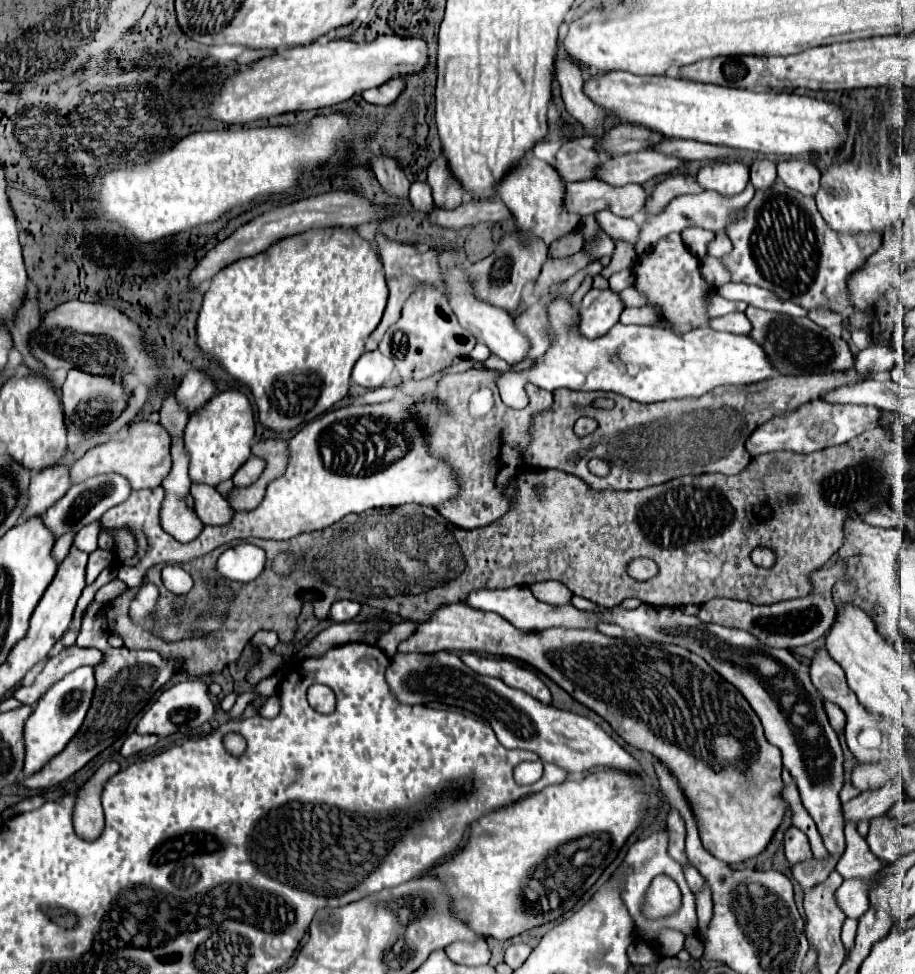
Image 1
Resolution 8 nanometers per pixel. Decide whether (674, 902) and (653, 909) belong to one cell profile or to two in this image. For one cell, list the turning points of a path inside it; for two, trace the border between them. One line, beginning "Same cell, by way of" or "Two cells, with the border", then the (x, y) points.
Same cell, by way of (665, 906)

